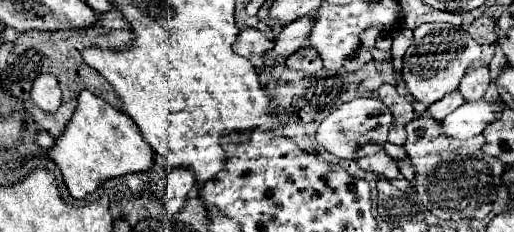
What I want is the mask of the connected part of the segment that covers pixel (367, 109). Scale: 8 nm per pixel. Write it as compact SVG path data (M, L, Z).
M355 98L351 102L341 104L337 110L333 110L319 126L317 142L331 154L343 160L357 160L369 154L377 154L383 150L383 144L387 142L387 134L393 122L391 110L375 98Z

